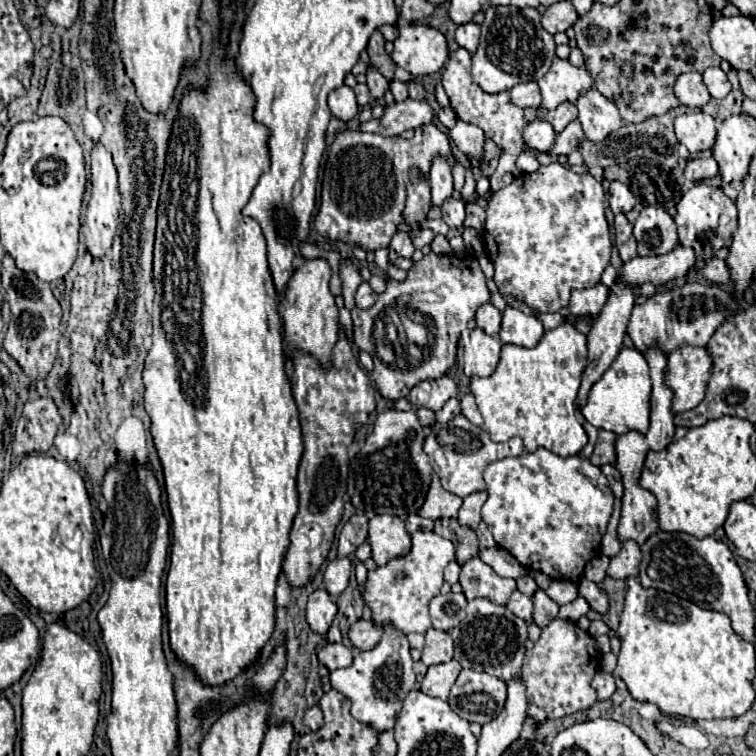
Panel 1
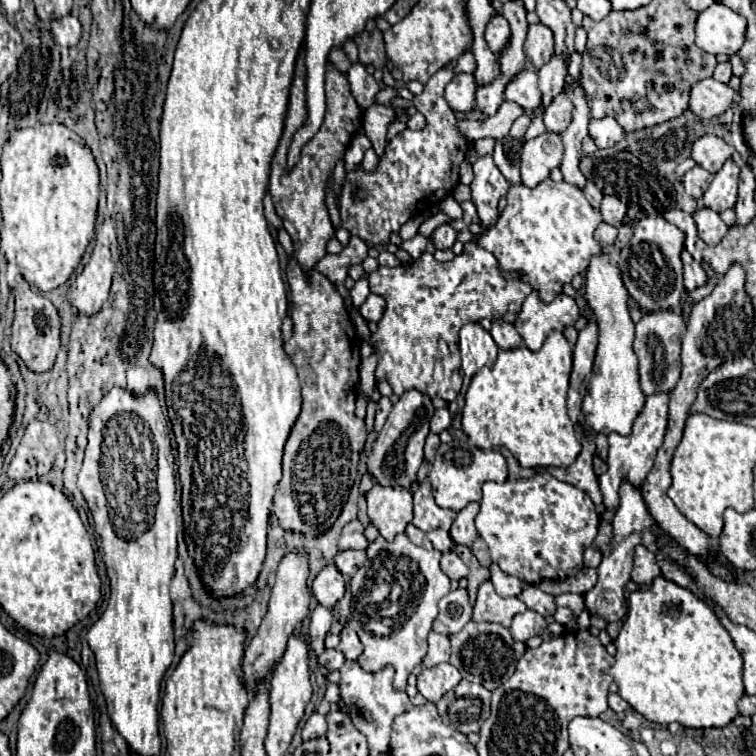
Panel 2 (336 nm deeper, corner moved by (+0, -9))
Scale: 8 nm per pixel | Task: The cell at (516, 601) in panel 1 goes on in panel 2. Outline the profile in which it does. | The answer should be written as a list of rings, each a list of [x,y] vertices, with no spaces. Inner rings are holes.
[[[526,611],[526,613],[520,613],[512,619],[512,625],[510,625],[510,633],[516,641],[522,641],[526,643],[530,637],[534,635],[542,635],[546,629],[546,619],[536,613],[536,611]]]

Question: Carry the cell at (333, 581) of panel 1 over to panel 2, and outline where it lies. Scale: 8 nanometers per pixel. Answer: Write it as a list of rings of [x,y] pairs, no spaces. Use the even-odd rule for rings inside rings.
[[[342,551],[340,555],[334,557],[334,563],[342,575],[350,577],[356,573],[360,565],[366,563],[366,551]]]

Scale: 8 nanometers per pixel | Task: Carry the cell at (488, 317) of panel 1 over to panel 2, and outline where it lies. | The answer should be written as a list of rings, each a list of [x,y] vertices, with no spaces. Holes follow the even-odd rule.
[[[494,321],[492,323],[492,329],[490,329],[490,335],[492,339],[496,341],[496,345],[500,349],[514,349],[514,347],[522,347],[522,337],[520,333],[516,331],[516,327],[512,323],[506,323],[506,321]]]

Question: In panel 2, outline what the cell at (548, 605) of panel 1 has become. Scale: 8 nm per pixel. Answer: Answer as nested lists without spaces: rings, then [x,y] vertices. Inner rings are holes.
[[[536,585],[524,587],[522,593],[518,595],[518,599],[524,601],[528,609],[532,609],[532,611],[544,615],[544,617],[550,617],[550,615],[554,615],[554,611],[556,611],[554,597],[548,595],[548,593],[544,593],[544,591],[540,591]]]

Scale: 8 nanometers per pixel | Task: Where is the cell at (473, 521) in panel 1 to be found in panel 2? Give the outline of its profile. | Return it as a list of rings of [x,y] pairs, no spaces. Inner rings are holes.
[[[470,503],[468,507],[464,507],[456,521],[452,523],[452,529],[450,529],[450,537],[454,543],[458,545],[466,545],[470,547],[474,543],[474,539],[478,537],[478,531],[476,531],[476,525],[474,525],[474,517],[478,513],[478,503]]]

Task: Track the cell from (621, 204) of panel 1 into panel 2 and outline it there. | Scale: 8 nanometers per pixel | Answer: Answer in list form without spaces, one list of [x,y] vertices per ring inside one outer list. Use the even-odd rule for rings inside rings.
[[[604,195],[600,205],[602,219],[614,227],[622,225],[622,219],[626,217],[626,205],[616,195]]]

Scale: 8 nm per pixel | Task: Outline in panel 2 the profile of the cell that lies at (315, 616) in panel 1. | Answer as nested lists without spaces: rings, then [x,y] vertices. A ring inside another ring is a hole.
[[[330,563],[316,575],[312,583],[312,593],[318,603],[332,609],[334,603],[344,597],[344,585],[346,585],[344,575],[336,569],[334,563]]]

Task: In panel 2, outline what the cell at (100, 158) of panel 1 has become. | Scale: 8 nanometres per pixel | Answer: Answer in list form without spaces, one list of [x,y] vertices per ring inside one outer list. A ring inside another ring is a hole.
[[[106,219],[102,229],[96,233],[96,245],[92,249],[92,257],[86,263],[84,271],[76,277],[76,281],[70,285],[66,297],[70,301],[70,305],[84,313],[84,315],[96,315],[100,311],[100,307],[104,305],[104,301],[108,299],[110,293],[110,281],[114,275],[116,264],[119,261],[121,252],[119,249],[118,241],[116,241],[116,229],[114,229],[114,219]]]

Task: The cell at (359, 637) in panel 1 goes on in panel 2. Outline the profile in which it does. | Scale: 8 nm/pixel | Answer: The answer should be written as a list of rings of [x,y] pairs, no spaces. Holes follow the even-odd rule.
[[[350,627],[342,629],[338,649],[344,653],[346,659],[358,659],[362,655],[362,643],[360,643],[360,639],[358,639],[354,629],[350,629]]]

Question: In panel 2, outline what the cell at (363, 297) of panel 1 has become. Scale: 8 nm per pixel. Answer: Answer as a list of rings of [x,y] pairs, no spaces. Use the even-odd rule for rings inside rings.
[[[370,293],[368,299],[360,305],[360,313],[362,313],[364,319],[378,323],[380,317],[382,317],[382,313],[384,313],[384,305],[386,305],[386,301],[384,301],[380,295]]]

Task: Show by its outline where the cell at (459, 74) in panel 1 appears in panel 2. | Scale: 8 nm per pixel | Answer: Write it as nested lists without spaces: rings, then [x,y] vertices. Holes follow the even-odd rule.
[[[460,73],[448,83],[446,101],[454,111],[466,113],[474,107],[474,93],[476,93],[476,83],[474,83],[472,75]]]

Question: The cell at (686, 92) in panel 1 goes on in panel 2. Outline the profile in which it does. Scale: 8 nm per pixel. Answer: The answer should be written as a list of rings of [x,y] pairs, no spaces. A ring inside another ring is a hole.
[[[706,77],[692,87],[690,109],[702,119],[714,119],[732,105],[734,95],[736,91],[730,85],[720,83],[714,77]]]

